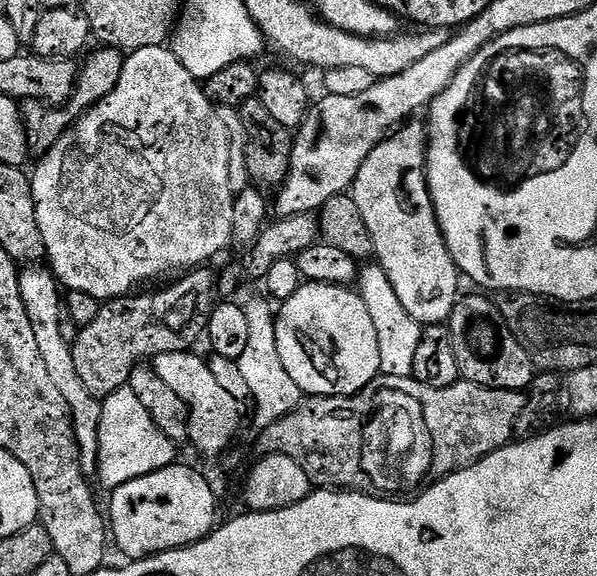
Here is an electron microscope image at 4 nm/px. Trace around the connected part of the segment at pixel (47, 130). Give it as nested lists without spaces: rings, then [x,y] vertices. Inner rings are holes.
[[[94,47],[80,61],[77,85],[73,87],[71,98],[64,106],[50,106],[41,103],[40,100],[26,100],[21,104],[21,118],[25,122],[29,151],[34,157],[40,158],[49,152],[51,146],[55,146],[55,142],[59,142],[59,138],[68,128],[73,127],[100,100],[107,98],[107,94],[111,94],[111,90],[115,90],[115,86],[119,86],[119,74],[123,74],[125,58],[126,53],[122,52],[120,48]]]

